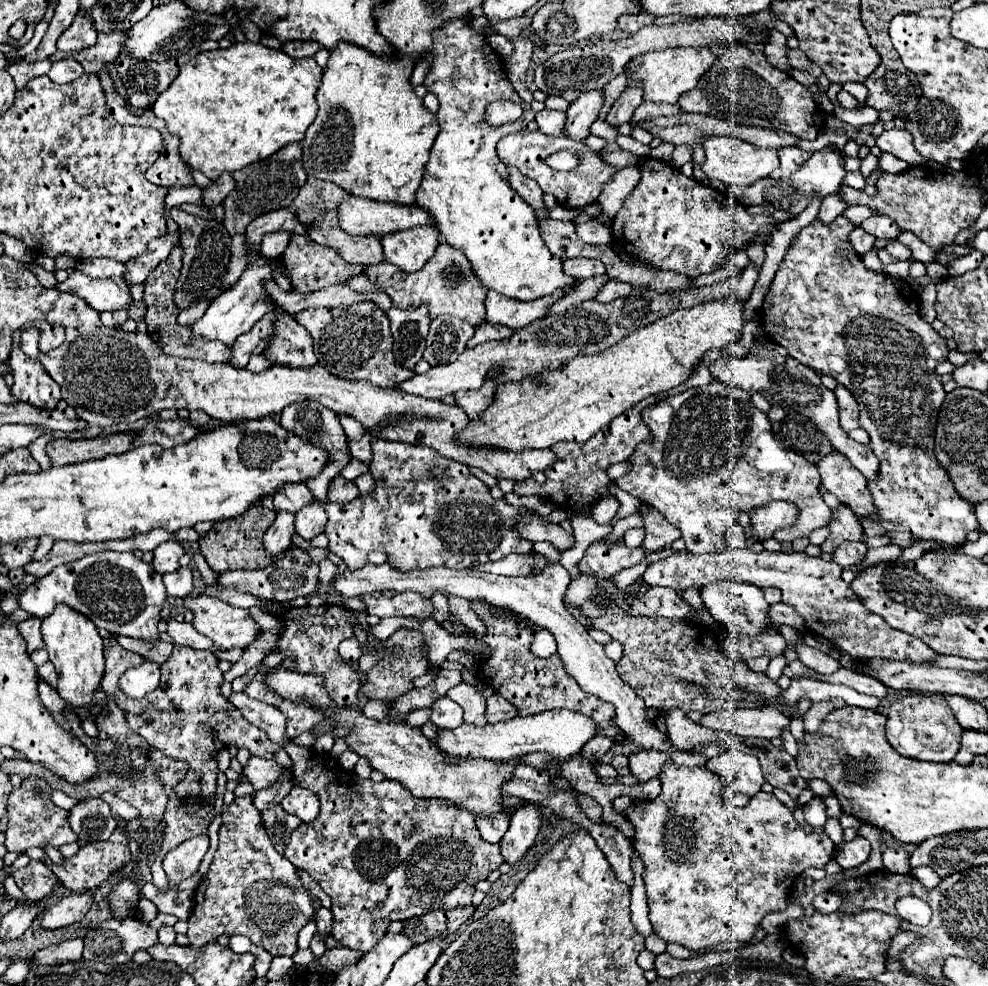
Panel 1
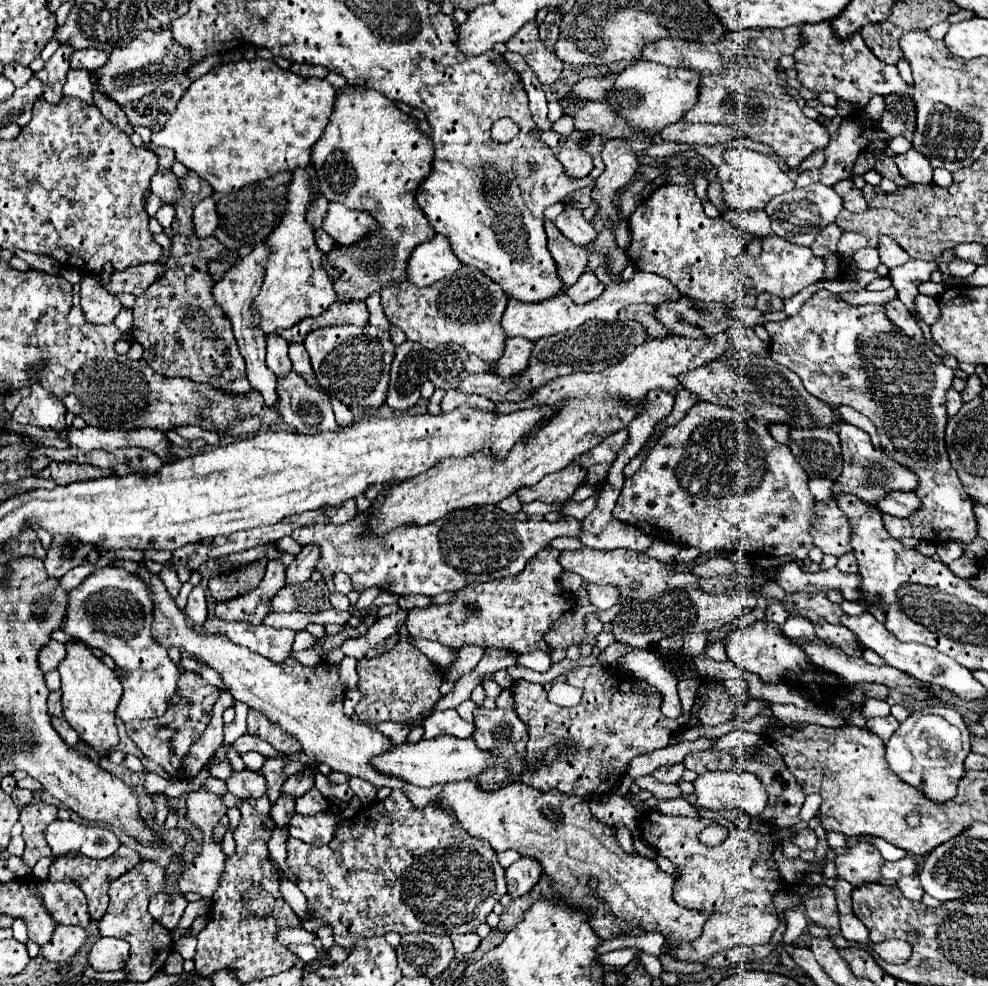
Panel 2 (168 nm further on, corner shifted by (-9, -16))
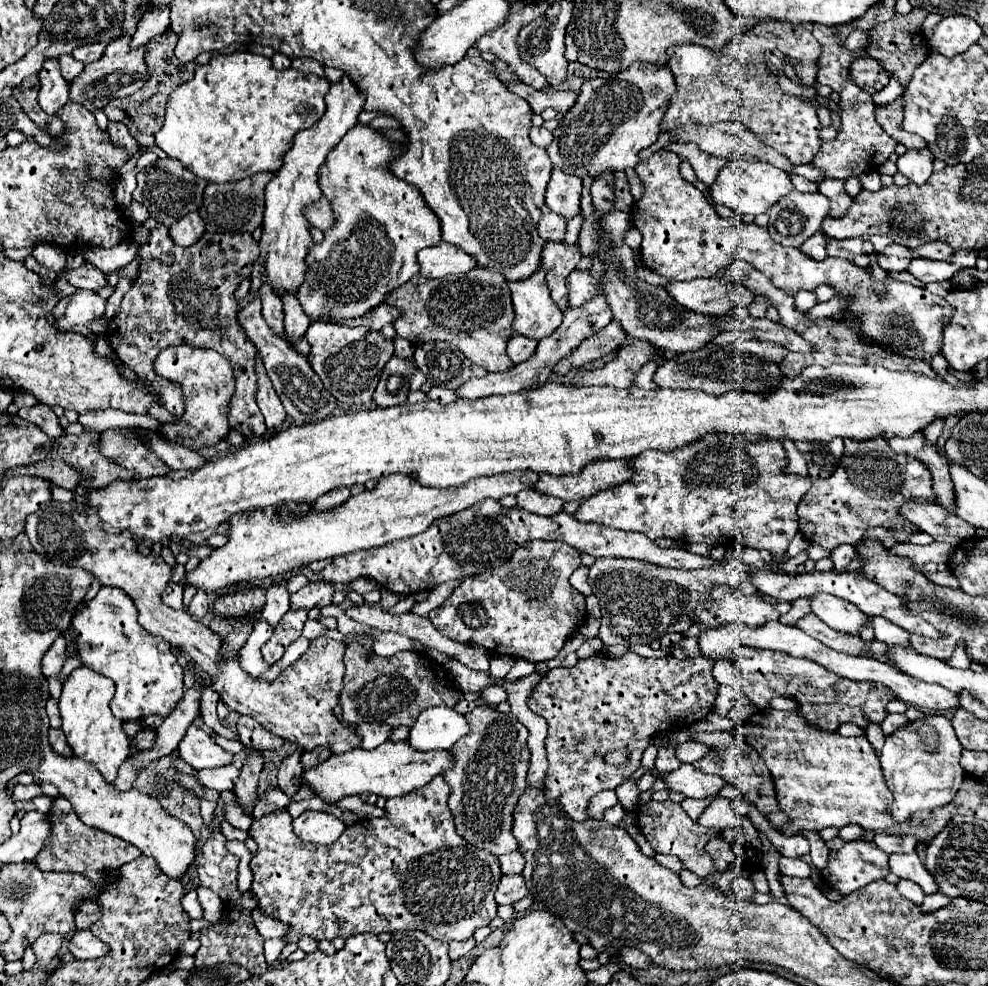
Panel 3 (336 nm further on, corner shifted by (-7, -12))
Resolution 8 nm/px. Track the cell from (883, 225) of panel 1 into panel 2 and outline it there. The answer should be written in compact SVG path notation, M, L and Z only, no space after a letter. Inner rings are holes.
M880 236L880 262L886 266L886 268L894 268L894 266L902 266L910 260L910 256L888 236Z

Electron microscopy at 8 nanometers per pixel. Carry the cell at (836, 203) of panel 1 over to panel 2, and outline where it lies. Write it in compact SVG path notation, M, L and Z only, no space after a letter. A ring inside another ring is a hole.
M828 224L812 242L810 250L814 256L824 258L830 254L836 254L836 246L838 246L838 238L840 238L840 228L836 228L836 224Z

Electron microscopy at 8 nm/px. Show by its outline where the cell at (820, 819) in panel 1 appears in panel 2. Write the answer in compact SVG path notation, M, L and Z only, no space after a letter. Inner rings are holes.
M804 828L804 830L800 830L800 832L794 836L794 844L796 844L800 850L814 850L816 844L818 844L818 838L816 838L816 834L814 834L812 830Z

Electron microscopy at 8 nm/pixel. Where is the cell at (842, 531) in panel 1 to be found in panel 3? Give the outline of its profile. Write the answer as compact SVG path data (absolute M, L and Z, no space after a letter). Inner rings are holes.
M844 440L844 456L838 470L830 478L812 480L812 488L798 504L800 532L808 542L828 552L840 544L856 544L872 526L898 530L896 542L906 542L912 532L918 532L914 524L898 514L898 508L908 498L934 502L932 476L922 462L892 452L886 440L864 440L862 444Z

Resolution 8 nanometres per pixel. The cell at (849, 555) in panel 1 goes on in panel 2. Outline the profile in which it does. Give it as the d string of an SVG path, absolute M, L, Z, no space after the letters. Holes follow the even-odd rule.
M848 552L848 554L844 554L844 556L838 558L838 570L850 572L850 574L858 572L858 564L856 564L856 558L852 556L852 552Z

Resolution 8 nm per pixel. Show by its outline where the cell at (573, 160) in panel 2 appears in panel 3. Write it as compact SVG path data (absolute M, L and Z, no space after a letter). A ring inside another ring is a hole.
M554 168L546 188L546 206L564 218L572 218L580 212L580 192L582 180L578 180L578 176L570 176L560 168Z

